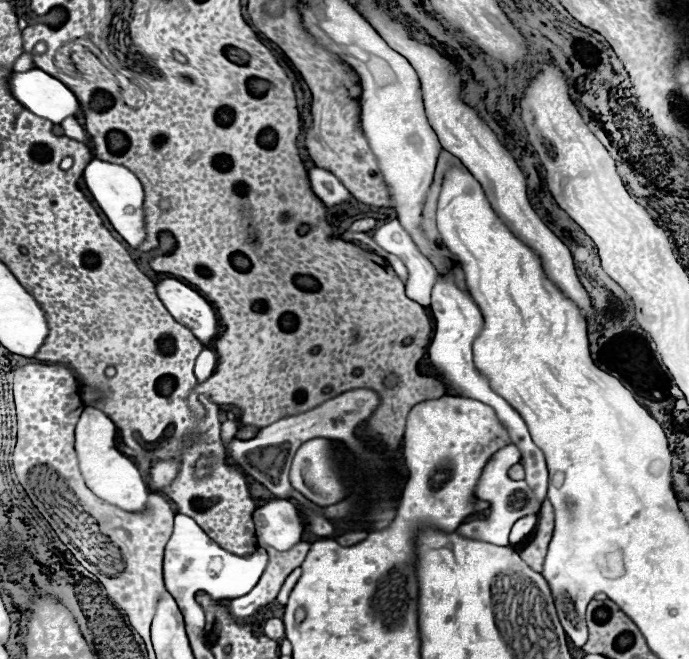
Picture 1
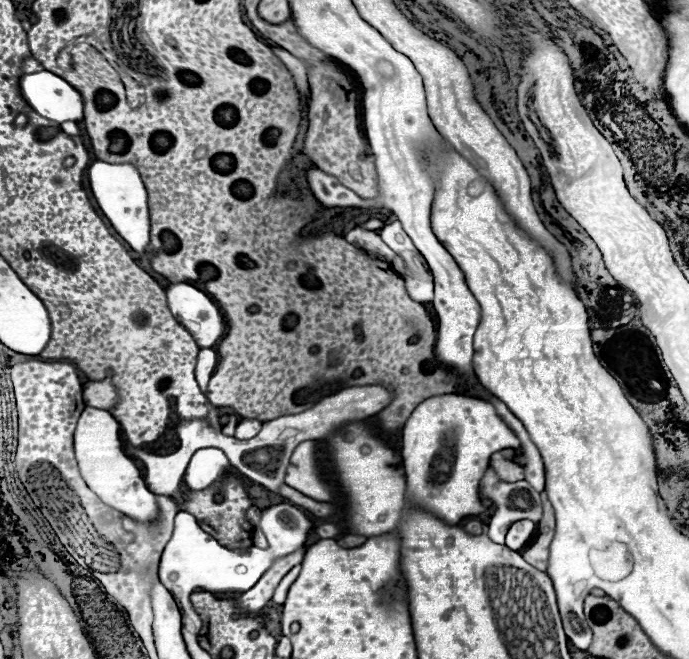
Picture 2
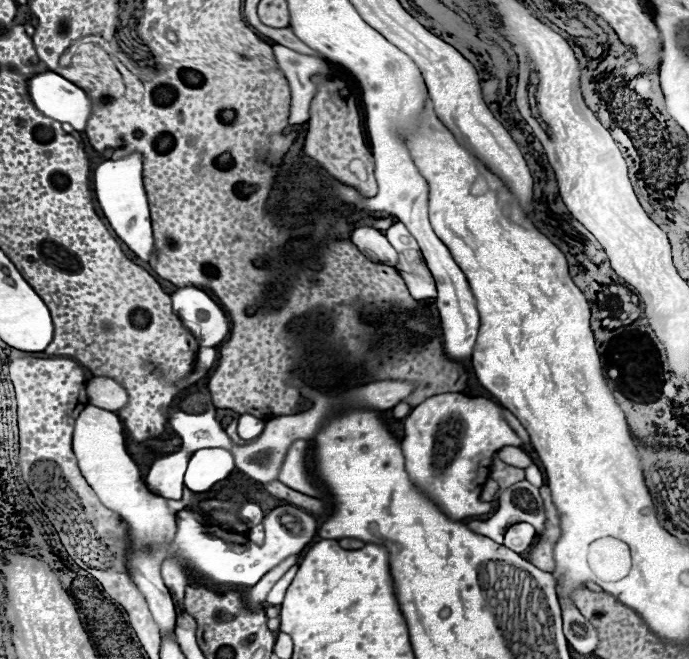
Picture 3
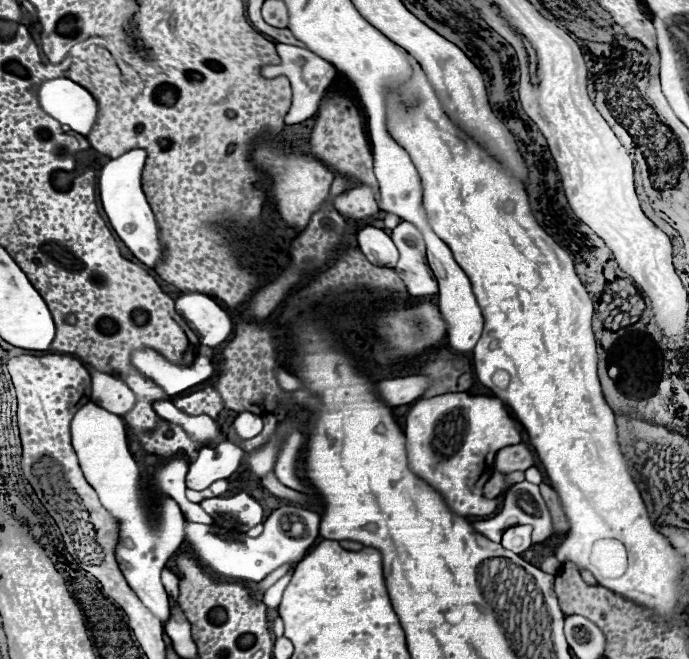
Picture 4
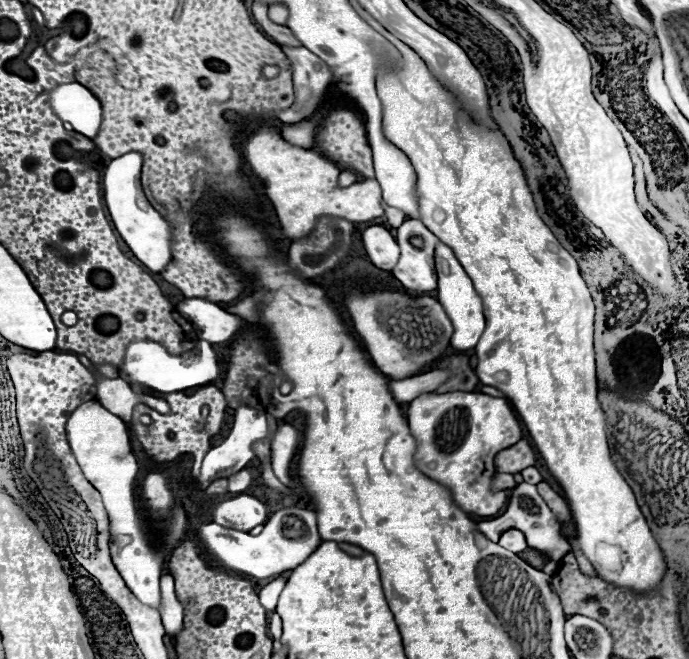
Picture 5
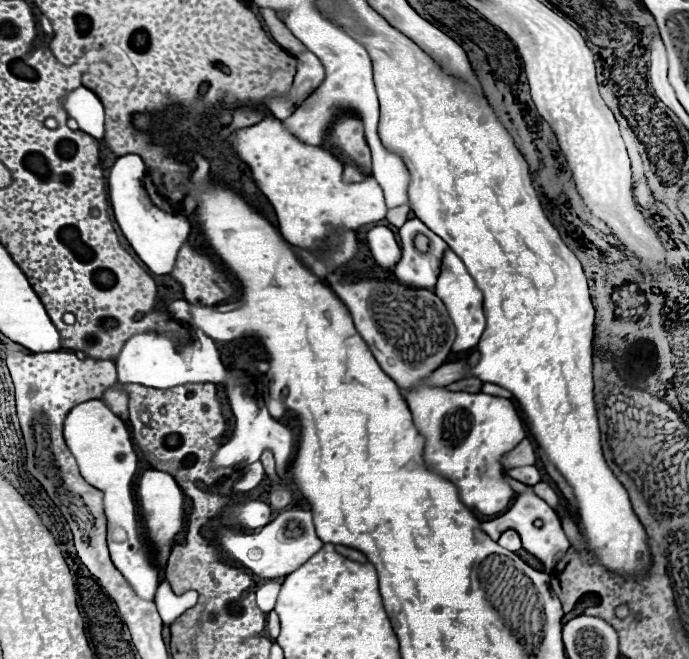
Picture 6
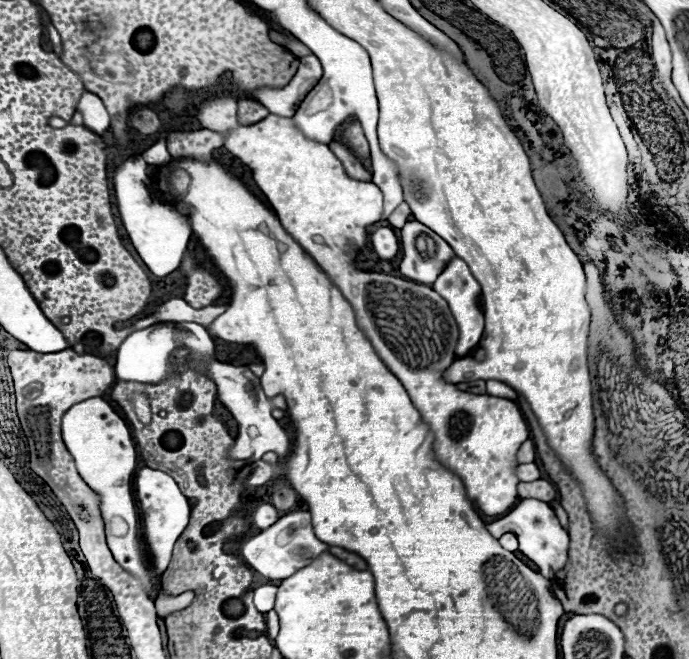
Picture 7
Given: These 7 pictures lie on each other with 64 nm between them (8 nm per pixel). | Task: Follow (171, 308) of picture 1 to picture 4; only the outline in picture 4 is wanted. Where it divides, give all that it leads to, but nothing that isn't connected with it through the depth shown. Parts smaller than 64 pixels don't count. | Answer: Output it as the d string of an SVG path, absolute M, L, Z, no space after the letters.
M182 293L176 300L176 312L190 324L204 346L222 344L234 330L234 320L210 297L200 293Z

